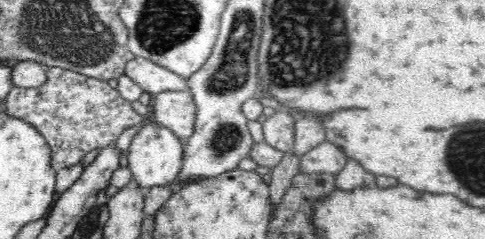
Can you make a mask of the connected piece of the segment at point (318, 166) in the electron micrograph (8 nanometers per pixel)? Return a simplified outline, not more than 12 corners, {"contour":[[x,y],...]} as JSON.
{"contour":[[330,141],[300,157],[300,174],[337,175],[348,157]]}

